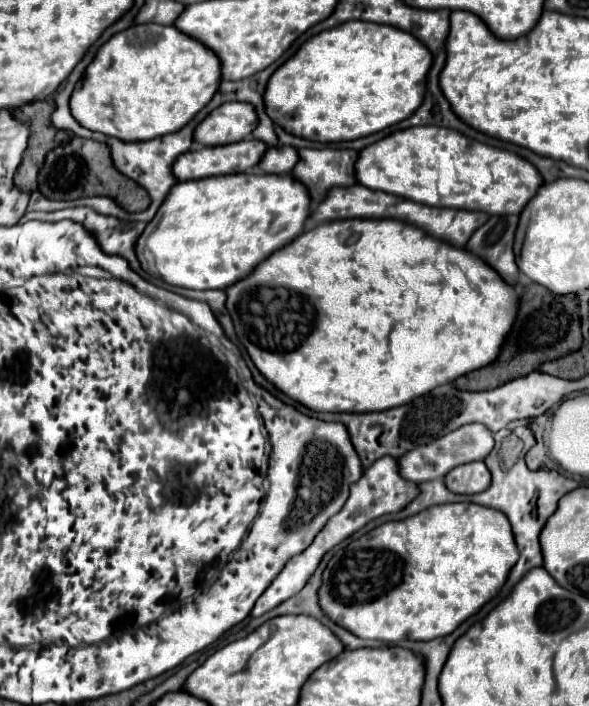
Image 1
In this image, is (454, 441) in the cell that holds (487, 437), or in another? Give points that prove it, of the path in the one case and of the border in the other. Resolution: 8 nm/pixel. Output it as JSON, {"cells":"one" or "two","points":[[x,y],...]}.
{"cells":"one","points":[[470,432]]}

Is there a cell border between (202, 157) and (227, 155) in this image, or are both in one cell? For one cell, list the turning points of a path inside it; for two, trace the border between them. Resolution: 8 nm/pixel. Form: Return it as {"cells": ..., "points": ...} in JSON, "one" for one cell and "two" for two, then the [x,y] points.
{"cells":"one","points":[[216,156]]}

